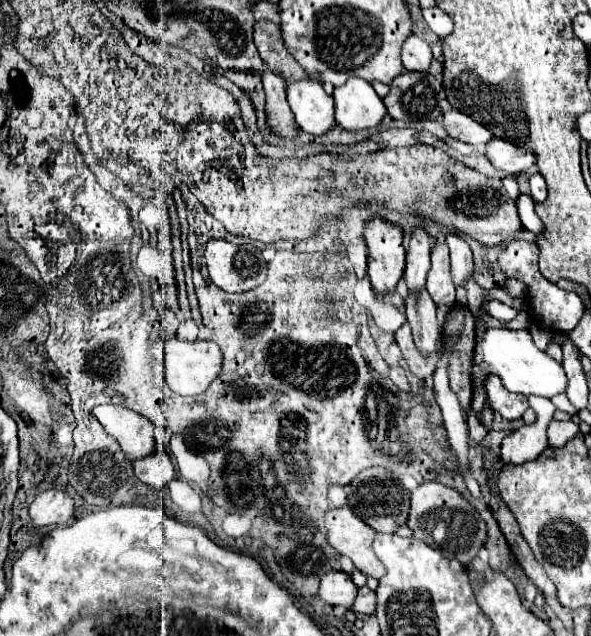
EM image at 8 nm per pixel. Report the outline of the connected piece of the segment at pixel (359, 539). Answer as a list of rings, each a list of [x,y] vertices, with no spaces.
[[[348,506],[338,510],[332,508],[326,514],[326,528],[330,546],[348,556],[360,572],[376,580],[384,576],[384,564],[372,550],[372,538],[376,536],[376,530],[364,524]]]

